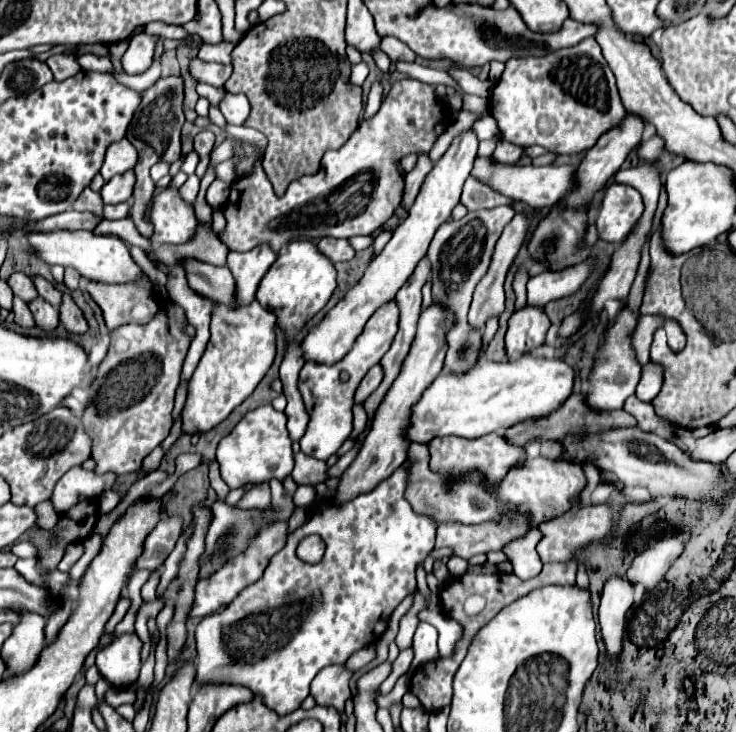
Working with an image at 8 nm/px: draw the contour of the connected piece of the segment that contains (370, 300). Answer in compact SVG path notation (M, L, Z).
M471 131L457 137L451 143L447 153L433 165L431 173L425 177L421 191L419 191L413 207L409 209L407 219L395 229L391 241L375 257L375 261L367 267L361 281L331 311L327 311L327 315L323 317L323 321L319 325L315 325L307 333L307 337L301 343L301 355L305 361L315 361L321 365L335 365L349 353L349 349L353 347L355 339L361 335L369 317L375 313L375 309L381 303L387 303L395 297L395 293L409 279L409 275L413 273L417 263L425 257L427 247L429 247L435 231L439 229L439 225L451 217L451 211L459 203L463 183L473 169L475 157L477 157L477 137Z

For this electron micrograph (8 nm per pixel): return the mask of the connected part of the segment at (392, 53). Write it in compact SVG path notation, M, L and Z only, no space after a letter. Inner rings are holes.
M385 37L381 39L381 51L385 51L389 55L389 59L397 59L397 61L407 61L407 63L413 63L417 55L409 53L405 49L405 45L399 41L399 39L393 39L393 37Z

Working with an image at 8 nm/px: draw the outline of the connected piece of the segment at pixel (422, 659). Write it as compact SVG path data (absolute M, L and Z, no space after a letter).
M419 622L413 637L413 649L415 649L413 659L415 667L437 659L437 629L426 622Z

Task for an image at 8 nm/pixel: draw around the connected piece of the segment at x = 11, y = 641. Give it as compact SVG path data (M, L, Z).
M21 613L19 625L13 627L11 637L3 643L3 649L1 649L1 657L7 667L5 677L17 677L35 665L35 661L39 659L45 647L43 627L45 627L43 617Z

